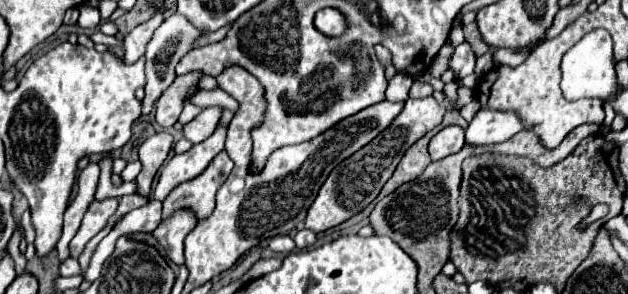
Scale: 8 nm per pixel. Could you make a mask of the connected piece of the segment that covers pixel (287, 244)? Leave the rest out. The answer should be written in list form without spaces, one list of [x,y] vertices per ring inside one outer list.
[[[289,235],[270,238],[267,240],[267,245],[273,252],[284,255],[294,251],[296,248],[294,240]]]

